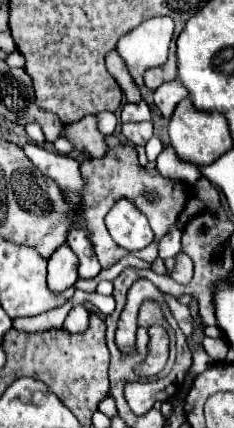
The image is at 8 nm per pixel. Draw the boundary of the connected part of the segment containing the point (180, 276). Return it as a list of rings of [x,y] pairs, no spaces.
[[[176,254],[176,266],[174,270],[170,272],[170,276],[178,282],[178,284],[190,284],[192,280],[192,260],[190,258],[184,258],[184,254]]]

